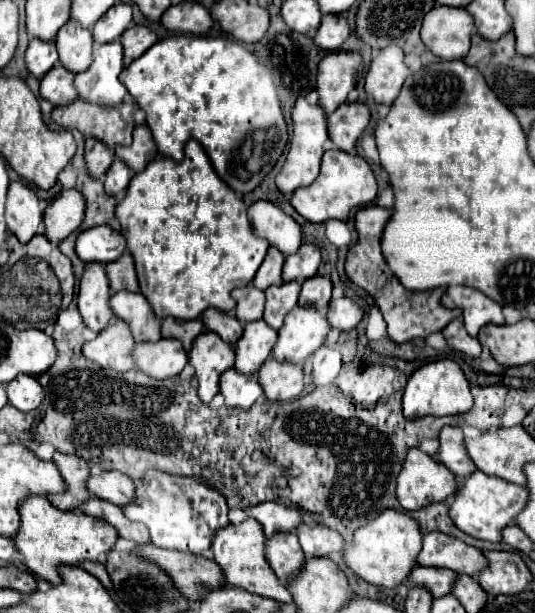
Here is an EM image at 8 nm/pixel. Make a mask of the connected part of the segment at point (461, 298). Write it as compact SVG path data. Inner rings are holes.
M448 287L442 296L441 303L446 308L460 308L464 313L466 331L476 337L480 327L486 323L504 325L502 307L486 297L482 291L472 287Z

